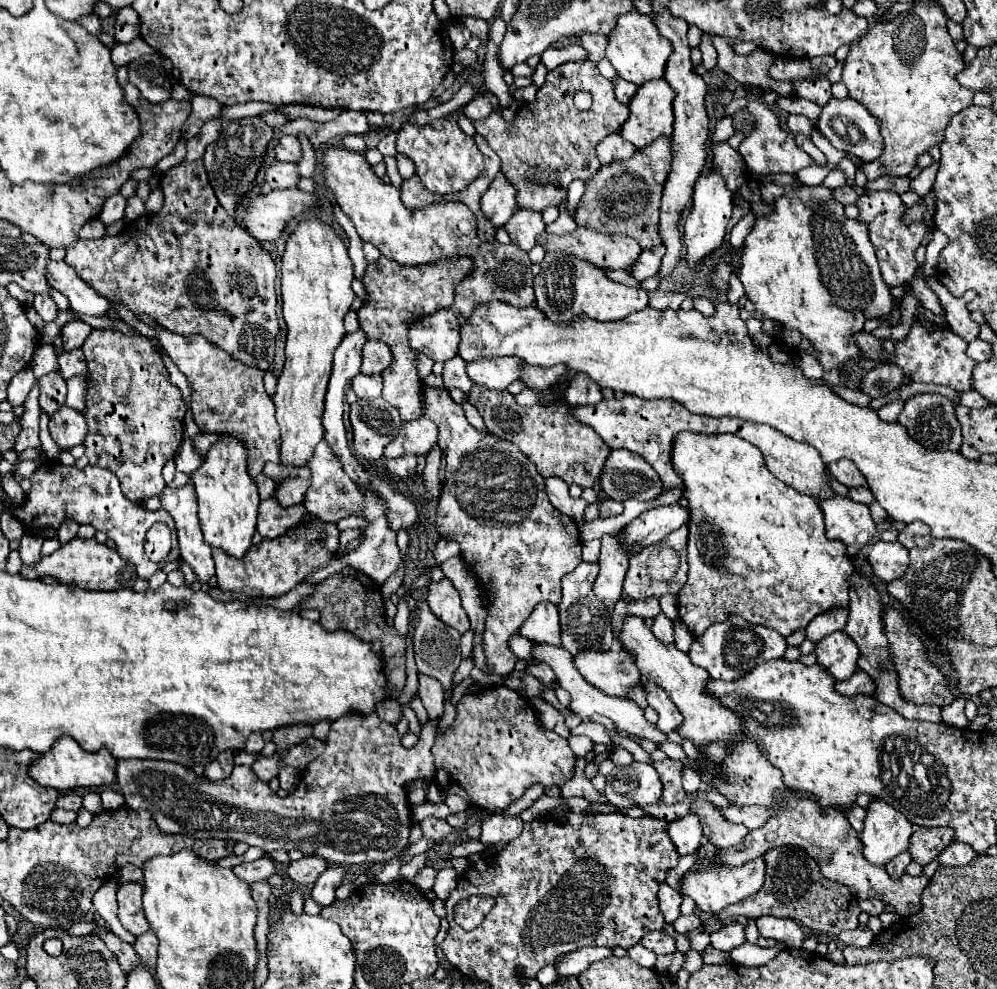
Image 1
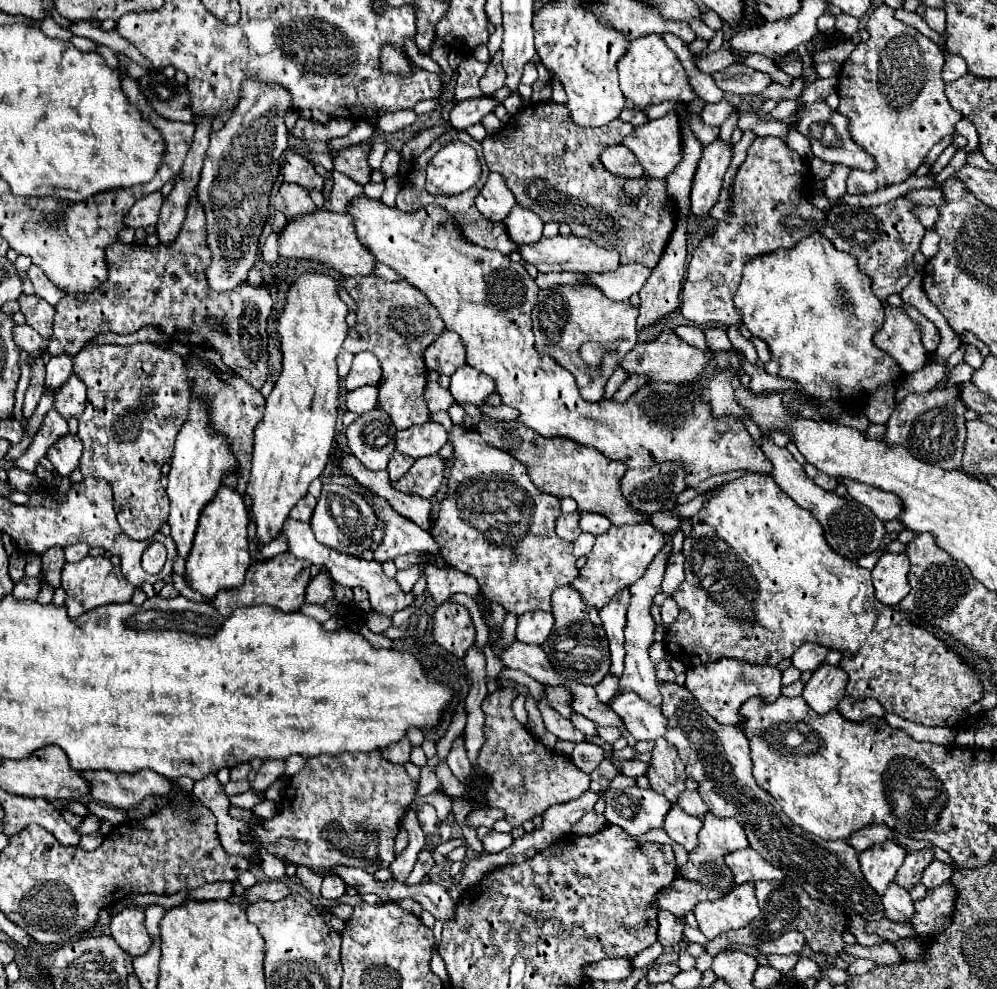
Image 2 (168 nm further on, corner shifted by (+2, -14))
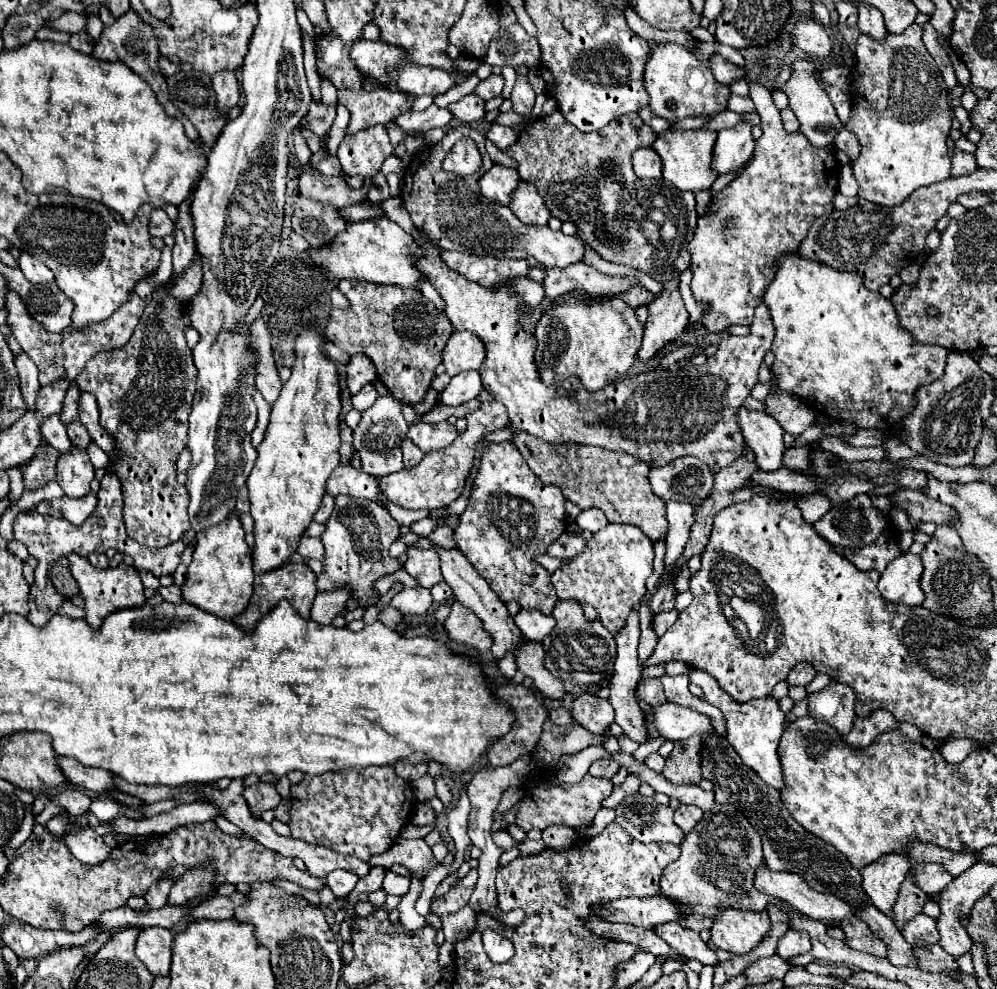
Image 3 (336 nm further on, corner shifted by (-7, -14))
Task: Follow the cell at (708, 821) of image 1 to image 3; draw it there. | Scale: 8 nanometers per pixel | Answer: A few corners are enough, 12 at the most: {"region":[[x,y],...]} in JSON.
{"region":[[756,872],[754,886],[828,928],[854,916],[844,900],[792,872]]}

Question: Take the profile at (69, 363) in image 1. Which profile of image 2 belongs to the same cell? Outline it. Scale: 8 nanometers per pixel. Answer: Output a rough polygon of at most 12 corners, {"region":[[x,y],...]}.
{"region":[[77,376],[55,390],[55,410],[79,418],[85,408],[85,384]]}

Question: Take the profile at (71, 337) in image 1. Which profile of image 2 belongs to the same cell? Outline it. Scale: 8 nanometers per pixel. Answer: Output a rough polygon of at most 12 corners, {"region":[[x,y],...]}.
{"region":[[73,356],[49,358],[45,386],[59,388],[73,372]]}

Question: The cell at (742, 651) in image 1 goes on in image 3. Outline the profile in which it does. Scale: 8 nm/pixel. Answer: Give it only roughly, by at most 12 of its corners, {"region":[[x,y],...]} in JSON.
{"region":[[700,670],[688,678],[720,708],[742,764],[784,790],[778,700],[736,702]]}

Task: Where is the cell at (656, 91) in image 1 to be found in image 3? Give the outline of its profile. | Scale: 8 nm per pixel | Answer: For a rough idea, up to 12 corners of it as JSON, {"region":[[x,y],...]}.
{"region":[[664,132],[652,148],[664,180],[710,190],[716,132]]}

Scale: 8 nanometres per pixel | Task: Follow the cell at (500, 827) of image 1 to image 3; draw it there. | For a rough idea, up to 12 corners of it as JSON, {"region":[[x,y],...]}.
{"region":[[506,830],[494,832],[492,838],[500,848],[510,850],[514,840]]}

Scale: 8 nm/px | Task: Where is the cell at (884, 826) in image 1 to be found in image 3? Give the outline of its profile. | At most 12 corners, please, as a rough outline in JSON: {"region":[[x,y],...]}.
{"region":[[888,854],[860,870],[880,912],[892,912],[908,858]]}

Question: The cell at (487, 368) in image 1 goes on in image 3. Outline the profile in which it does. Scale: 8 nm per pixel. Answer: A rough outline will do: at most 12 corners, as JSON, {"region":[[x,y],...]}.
{"region":[[476,370],[460,372],[440,392],[444,406],[476,398],[482,380]]}

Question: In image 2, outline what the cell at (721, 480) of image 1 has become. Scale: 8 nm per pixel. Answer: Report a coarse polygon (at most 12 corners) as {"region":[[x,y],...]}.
{"region":[[771,476],[691,516],[687,668],[843,652],[847,694],[967,728],[979,674]]}

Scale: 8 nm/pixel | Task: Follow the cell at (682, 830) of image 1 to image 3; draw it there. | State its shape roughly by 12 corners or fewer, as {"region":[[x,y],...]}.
{"region":[[680,804],[674,822],[688,834],[702,818],[698,806]]}

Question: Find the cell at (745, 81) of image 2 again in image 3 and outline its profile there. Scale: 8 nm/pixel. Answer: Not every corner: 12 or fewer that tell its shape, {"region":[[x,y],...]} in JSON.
{"region":[[720,54],[710,56],[710,70],[722,84],[740,80],[740,70]]}

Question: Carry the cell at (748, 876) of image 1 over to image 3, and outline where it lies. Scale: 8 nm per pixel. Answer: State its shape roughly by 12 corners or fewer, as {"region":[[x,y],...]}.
{"region":[[722,910],[716,948],[748,954],[770,932],[768,912]]}

